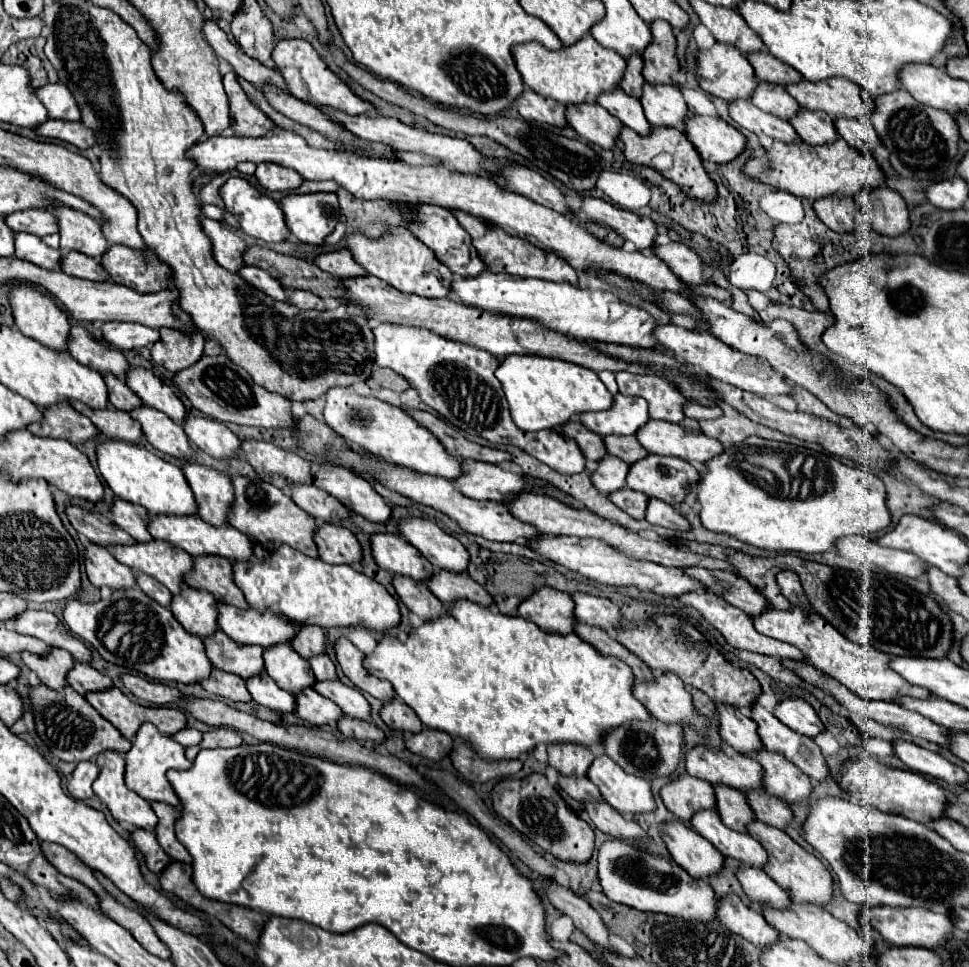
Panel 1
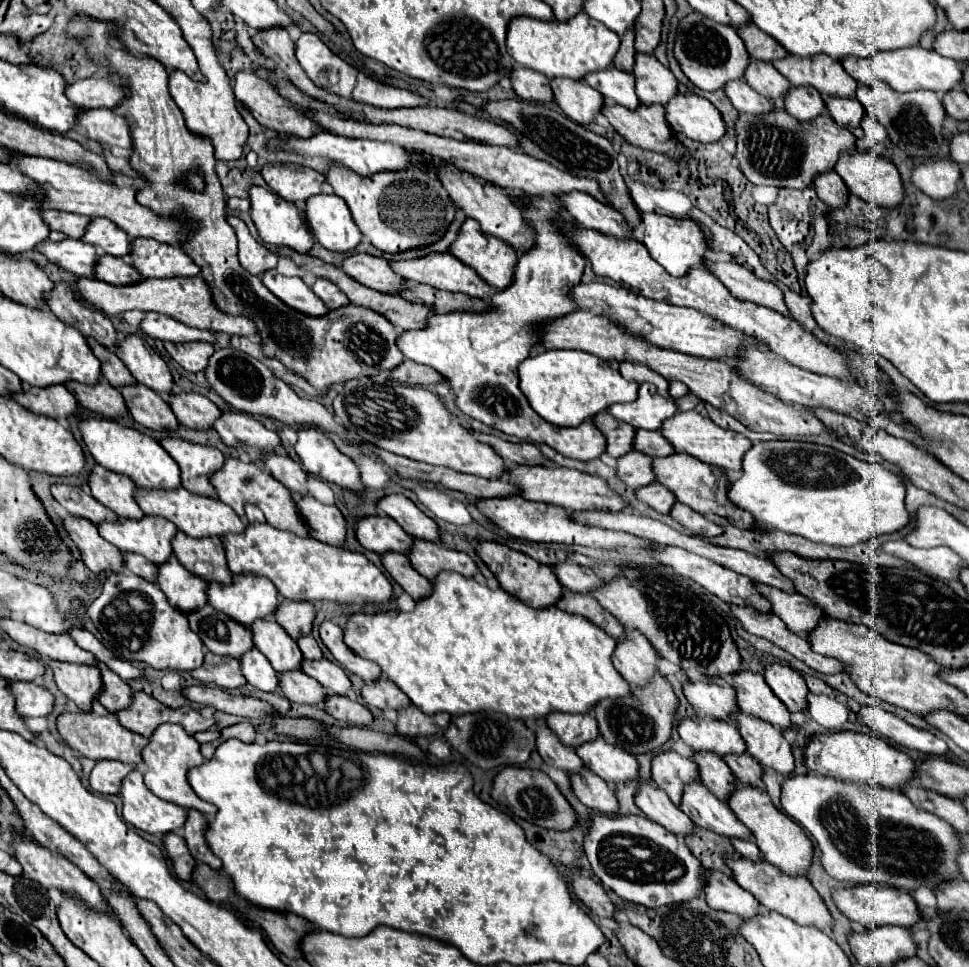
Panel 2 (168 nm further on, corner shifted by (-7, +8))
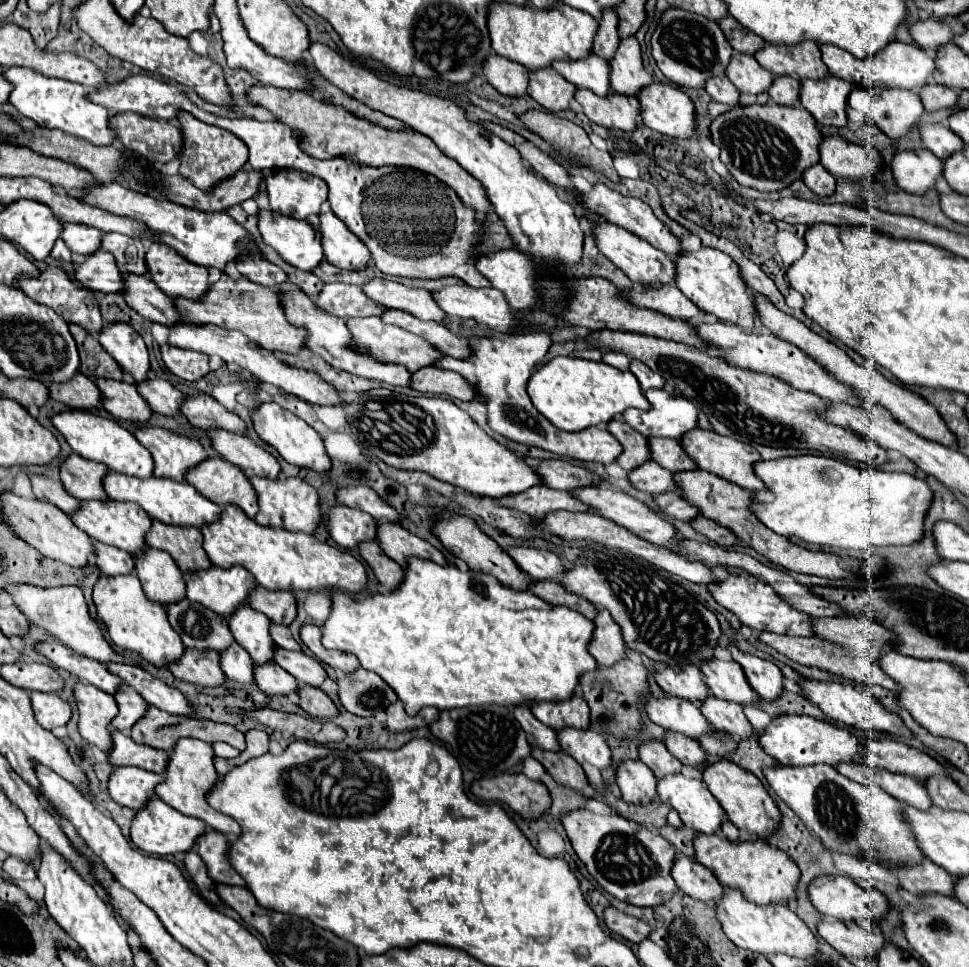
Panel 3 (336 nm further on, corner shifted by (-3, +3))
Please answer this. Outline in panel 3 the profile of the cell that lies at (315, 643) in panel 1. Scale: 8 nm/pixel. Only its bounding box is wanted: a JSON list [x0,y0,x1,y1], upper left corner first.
[248,589,298,625]

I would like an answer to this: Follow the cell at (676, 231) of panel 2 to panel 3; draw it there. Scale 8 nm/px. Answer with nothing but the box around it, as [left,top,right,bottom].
[674,247,756,327]

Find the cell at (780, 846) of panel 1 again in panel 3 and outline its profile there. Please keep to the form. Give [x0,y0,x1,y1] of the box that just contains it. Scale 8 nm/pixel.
[704,761,782,843]

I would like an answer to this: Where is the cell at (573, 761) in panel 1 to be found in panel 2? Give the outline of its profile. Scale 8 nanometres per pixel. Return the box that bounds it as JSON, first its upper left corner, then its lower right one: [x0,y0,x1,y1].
[546,712,598,746]

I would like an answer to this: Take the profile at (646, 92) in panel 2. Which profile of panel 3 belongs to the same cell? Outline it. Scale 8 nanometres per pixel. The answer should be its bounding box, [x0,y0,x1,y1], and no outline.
[610,37,656,97]

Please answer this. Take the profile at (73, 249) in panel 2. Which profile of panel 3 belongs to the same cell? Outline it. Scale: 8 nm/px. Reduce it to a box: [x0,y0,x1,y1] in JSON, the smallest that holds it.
[72,249,122,293]

